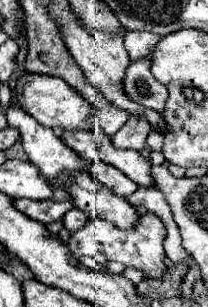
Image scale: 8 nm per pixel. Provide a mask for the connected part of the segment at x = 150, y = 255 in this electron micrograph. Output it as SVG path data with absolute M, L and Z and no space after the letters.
M156 214L140 216L138 226L134 226L134 230L118 230L114 224L110 224L102 218L90 218L82 230L72 232L72 236L68 240L68 248L76 258L94 256L94 259L102 264L105 264L106 260L116 260L124 266L132 266L136 270L142 270L146 278L162 280L166 270L168 270L166 254L162 248L164 238L166 238L166 228Z

